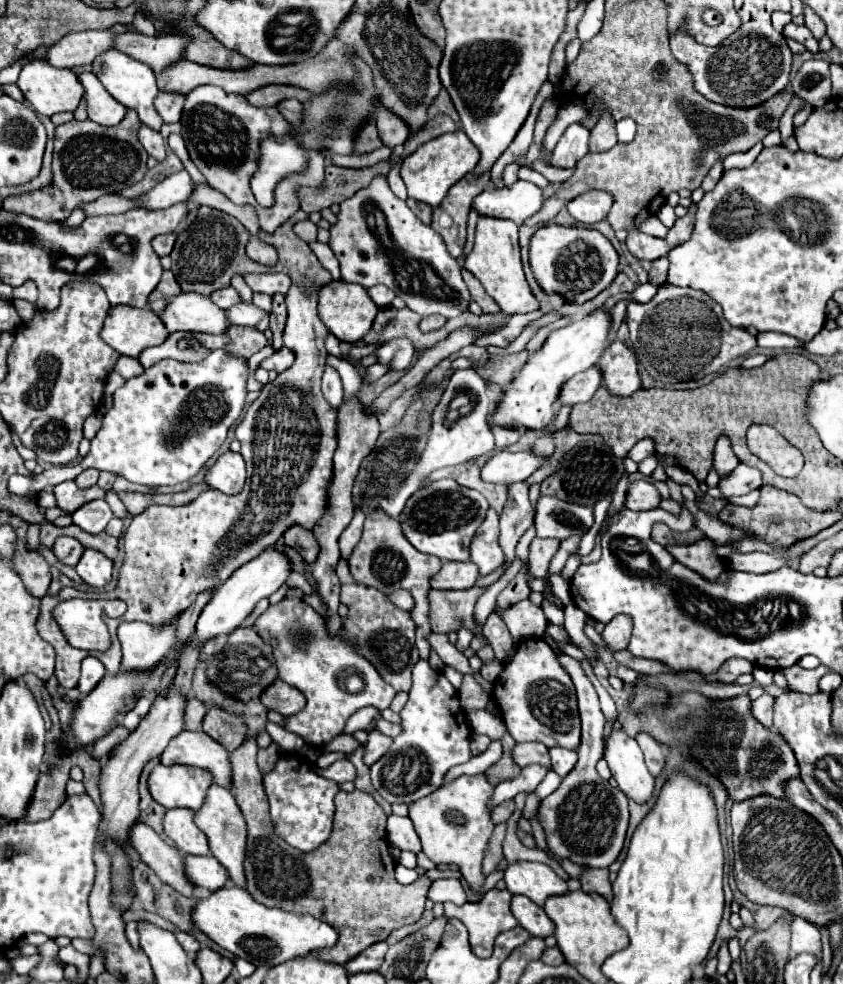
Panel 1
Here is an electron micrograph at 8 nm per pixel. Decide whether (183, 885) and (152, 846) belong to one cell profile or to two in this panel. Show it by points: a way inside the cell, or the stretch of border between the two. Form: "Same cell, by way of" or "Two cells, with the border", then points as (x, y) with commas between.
Same cell, by way of (179, 881)

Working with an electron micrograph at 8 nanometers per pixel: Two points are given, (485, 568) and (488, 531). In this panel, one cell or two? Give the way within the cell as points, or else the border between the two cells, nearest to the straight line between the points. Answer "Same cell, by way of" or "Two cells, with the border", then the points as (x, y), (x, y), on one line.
Same cell, by way of (479, 545)

